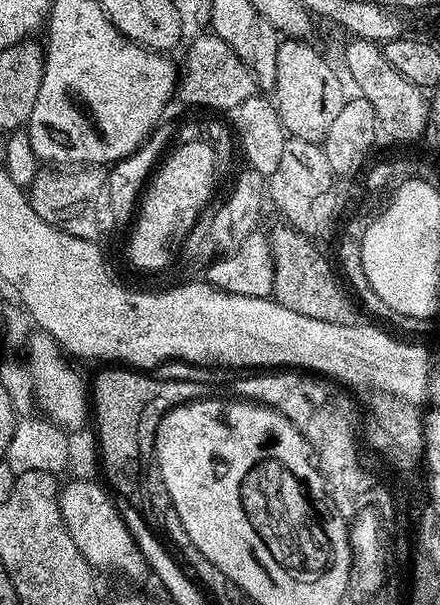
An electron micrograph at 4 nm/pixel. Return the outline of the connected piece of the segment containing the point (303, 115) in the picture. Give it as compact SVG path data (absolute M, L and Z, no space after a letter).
M283 39L277 51L273 100L281 123L290 136L321 143L341 112L345 100L343 81L317 50L310 49L299 39Z

